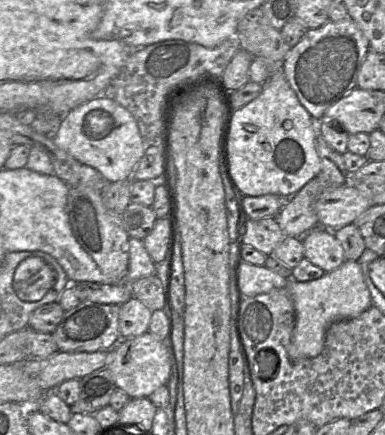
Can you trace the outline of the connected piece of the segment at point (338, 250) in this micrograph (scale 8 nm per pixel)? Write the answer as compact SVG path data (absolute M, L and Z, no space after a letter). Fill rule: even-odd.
M317 227L300 237L304 256L325 272L331 272L345 261L344 249L333 231Z

